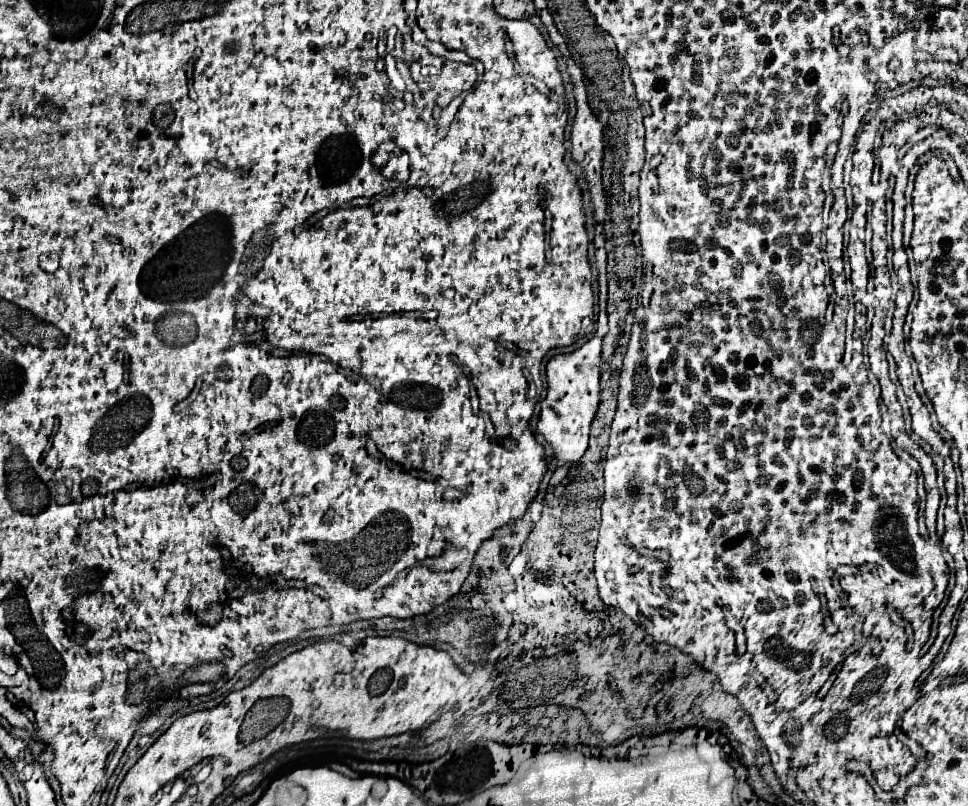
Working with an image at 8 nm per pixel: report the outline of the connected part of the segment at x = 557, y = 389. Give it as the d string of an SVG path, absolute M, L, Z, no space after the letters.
M604 310L598 314L598 328L596 336L580 346L578 350L570 354L560 354L550 358L546 364L546 380L548 380L548 396L542 400L542 412L540 420L536 424L538 434L544 436L544 440L550 444L554 458L562 462L578 462L580 456L588 448L588 434L590 434L590 422L598 408L598 392L600 392L600 348L602 338L608 332L608 320Z

